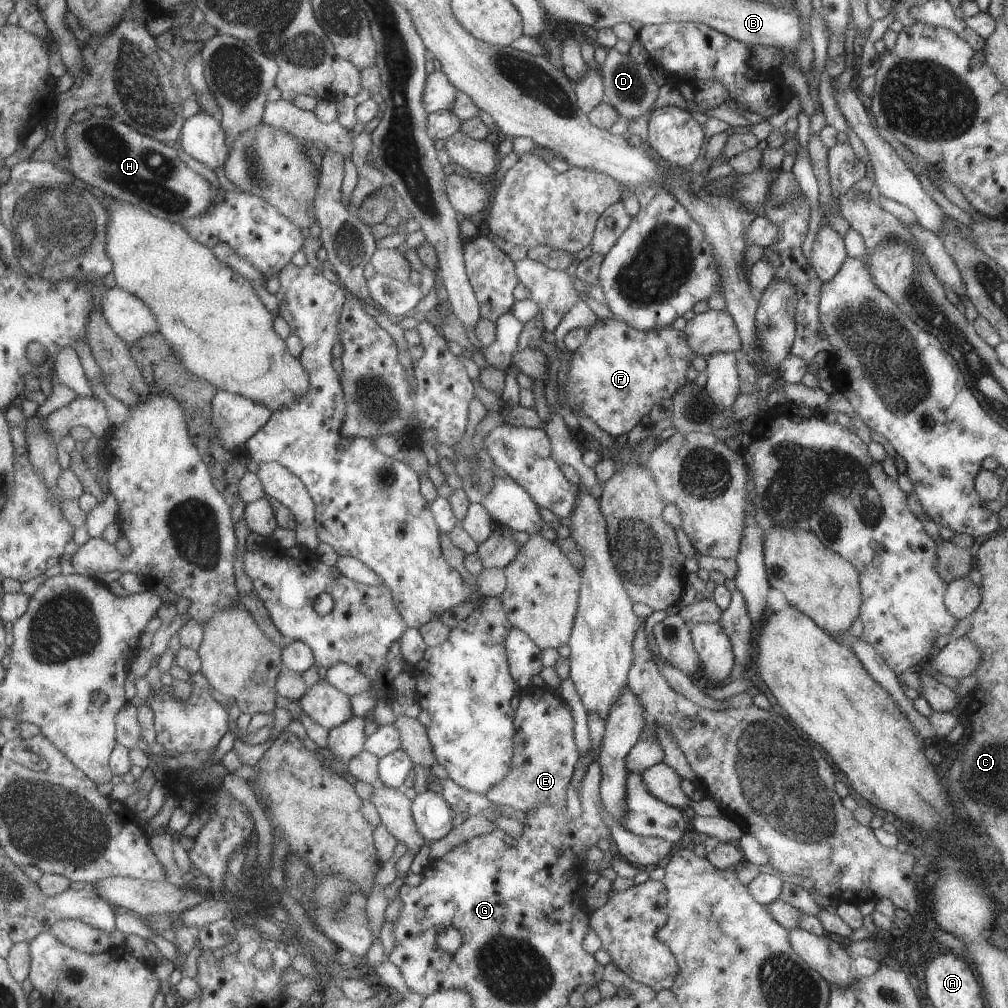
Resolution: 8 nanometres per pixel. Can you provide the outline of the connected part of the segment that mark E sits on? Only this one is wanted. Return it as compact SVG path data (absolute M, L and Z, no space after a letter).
M531 685L530 689L521 691L518 715L516 716L517 741L512 762L512 772L505 781L490 788L486 796L493 804L513 807L525 814L538 807L555 807L559 811L567 810L567 788L575 772L575 762L579 760L579 748L575 742L575 717L570 706L553 694L547 687Z

